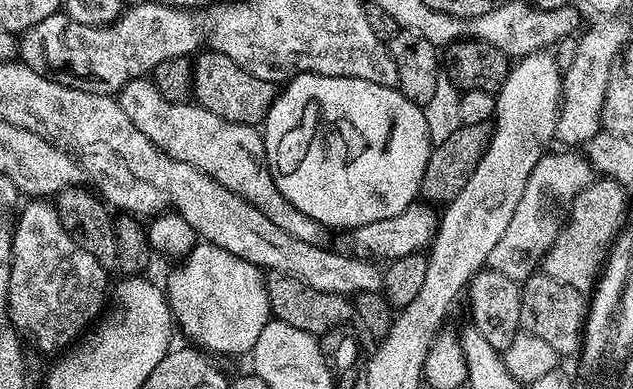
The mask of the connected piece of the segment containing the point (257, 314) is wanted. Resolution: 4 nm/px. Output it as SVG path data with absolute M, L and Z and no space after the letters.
M205 241L196 242L180 264L182 267L176 268L170 280L164 283L164 290L181 334L183 331L190 338L187 340L210 353L216 351L220 355L242 355L245 351L246 354L253 352L256 337L260 337L264 325L272 318L266 292L267 276L262 268Z

